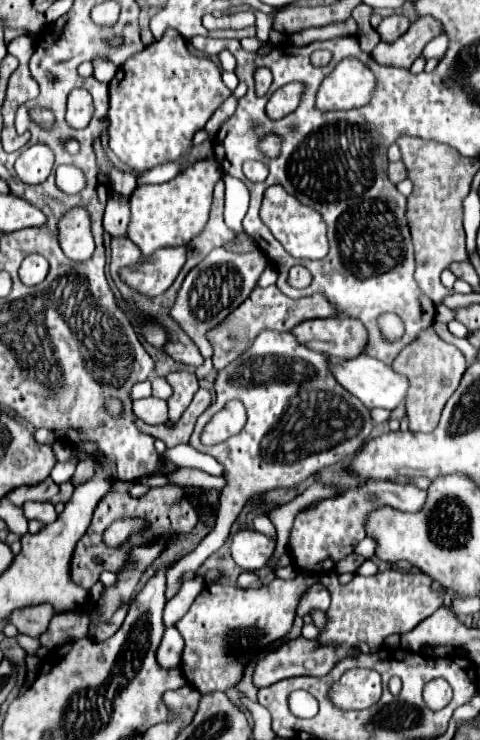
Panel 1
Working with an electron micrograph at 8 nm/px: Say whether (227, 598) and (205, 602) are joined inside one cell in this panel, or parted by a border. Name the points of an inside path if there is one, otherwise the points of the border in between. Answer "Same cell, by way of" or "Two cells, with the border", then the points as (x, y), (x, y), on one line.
Same cell, by way of (216, 600)

